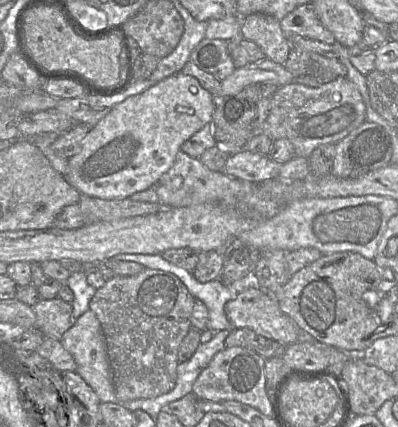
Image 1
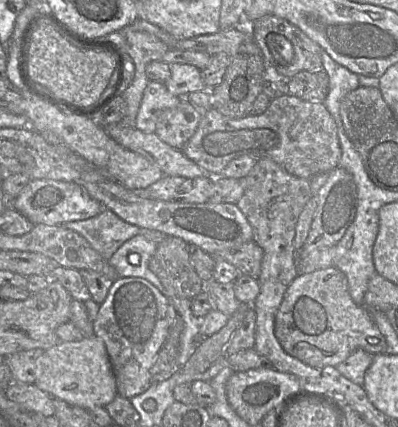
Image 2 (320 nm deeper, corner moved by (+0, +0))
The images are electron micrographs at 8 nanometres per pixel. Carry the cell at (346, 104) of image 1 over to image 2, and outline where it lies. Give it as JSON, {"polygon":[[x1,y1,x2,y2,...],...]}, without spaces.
{"polygon":[[289,94,272,99,264,113,257,116,229,118,210,108,202,111,202,117,193,136,186,142,181,151,183,154,205,169,211,176,222,177,222,171,228,163,240,156,249,155,255,158,270,158,296,177,311,179,329,173,339,166,341,146,337,124,323,102,310,102]]}

